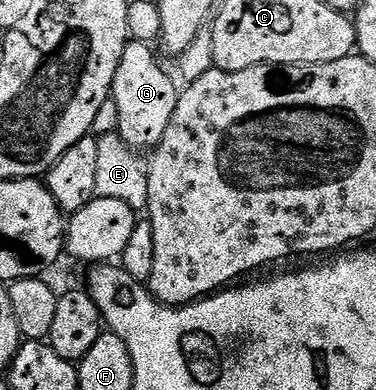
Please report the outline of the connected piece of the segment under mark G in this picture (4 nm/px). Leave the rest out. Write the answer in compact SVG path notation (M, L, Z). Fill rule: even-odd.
M129 39L126 50L122 50L122 62L118 62L118 74L114 74L110 98L118 106L116 132L133 150L156 148L170 126L170 118L174 118L174 106L178 106L180 92L176 88L177 81L168 77L159 59L161 57L153 45Z

